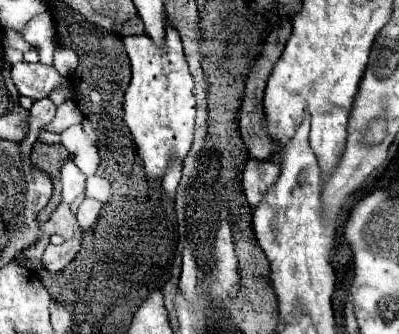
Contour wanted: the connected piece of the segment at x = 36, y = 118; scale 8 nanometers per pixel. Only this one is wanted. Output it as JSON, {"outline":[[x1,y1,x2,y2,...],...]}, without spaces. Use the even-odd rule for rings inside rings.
{"outline":[[47,98,37,100,29,110,29,134,22,142,20,151,24,156,30,156,32,147,38,139,42,129,53,120,56,113,56,106]]}

